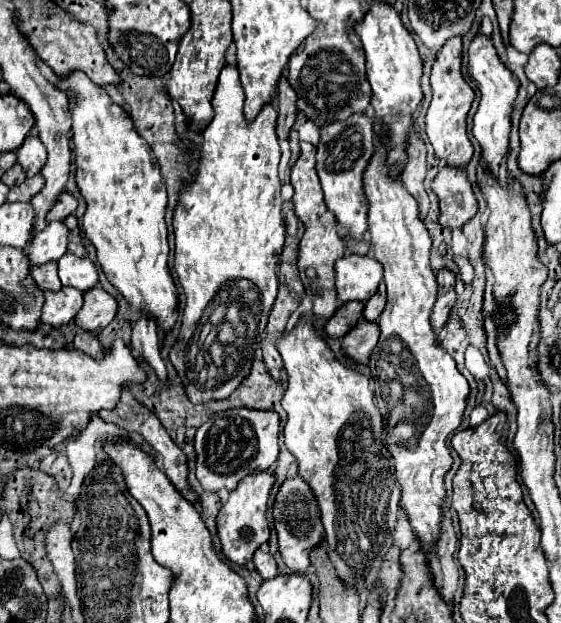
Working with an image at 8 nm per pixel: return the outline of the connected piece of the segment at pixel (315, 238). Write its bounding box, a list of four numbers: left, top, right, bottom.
[291,142,345,320]

